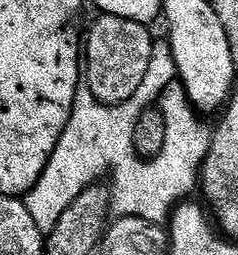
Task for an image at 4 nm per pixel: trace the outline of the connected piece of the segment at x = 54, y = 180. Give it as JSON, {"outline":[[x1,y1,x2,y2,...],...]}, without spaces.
{"outline":[[79,82,72,105,72,117,51,153,48,165,36,181,36,185,24,196,28,213,38,228,48,233,64,217,64,209,88,189,99,182,98,175,110,171,110,209,115,216,131,215,147,219,159,225,165,224,174,214,174,208,190,195,200,183,202,163,210,152,211,128,202,124,199,114,189,97,184,93,170,103,168,122,170,128,164,141,164,149,155,159,144,159,130,151,130,127,118,111,111,111,108,105,96,101,90,86]]}

